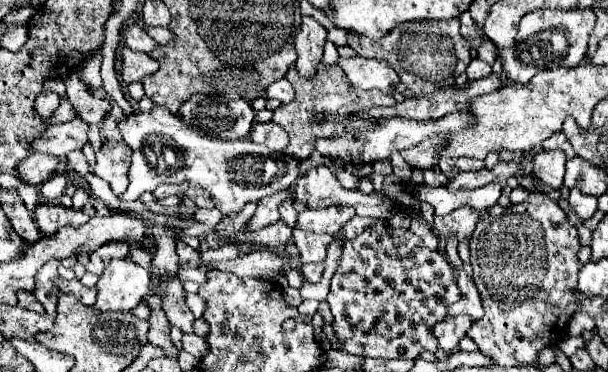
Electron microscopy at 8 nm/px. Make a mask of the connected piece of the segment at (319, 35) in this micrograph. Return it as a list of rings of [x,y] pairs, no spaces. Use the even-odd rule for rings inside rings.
[[[302,17],[302,27],[294,39],[294,47],[298,53],[296,69],[304,79],[314,77],[318,63],[322,59],[326,35],[328,35],[328,31],[316,19]]]

